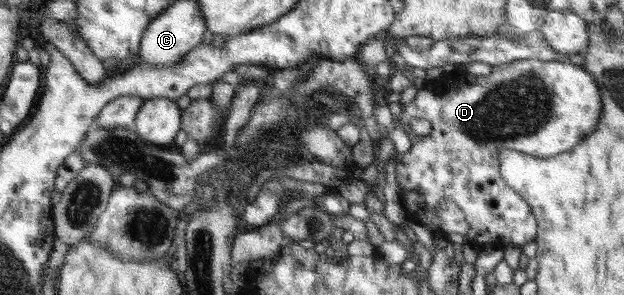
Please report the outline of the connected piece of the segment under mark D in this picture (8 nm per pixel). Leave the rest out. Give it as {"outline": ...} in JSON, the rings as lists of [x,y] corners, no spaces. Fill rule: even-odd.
{"outline":[[[522,59],[513,60],[508,64],[493,65],[490,74],[479,77],[466,77],[463,75],[463,69],[455,70],[452,73],[442,73],[439,77],[441,82],[441,92],[418,89],[417,96],[409,104],[403,105],[401,114],[401,126],[404,129],[404,135],[411,140],[411,147],[405,154],[396,152],[396,174],[397,183],[400,187],[401,202],[408,220],[423,224],[434,235],[446,237],[451,233],[461,234],[466,242],[473,244],[477,248],[489,247],[494,250],[505,249],[506,247],[521,247],[523,244],[534,240],[537,236],[537,220],[535,219],[533,210],[530,205],[512,188],[508,186],[499,173],[499,152],[501,149],[516,149],[524,154],[531,154],[538,158],[550,158],[557,154],[572,150],[581,140],[584,140],[598,126],[598,121],[602,112],[602,98],[598,92],[598,86],[592,74],[590,74],[583,66],[576,66],[570,62],[560,62],[559,60],[541,61],[538,59]],[[414,118],[422,118],[428,120],[432,125],[430,134],[419,136],[410,128],[410,122]]]}

